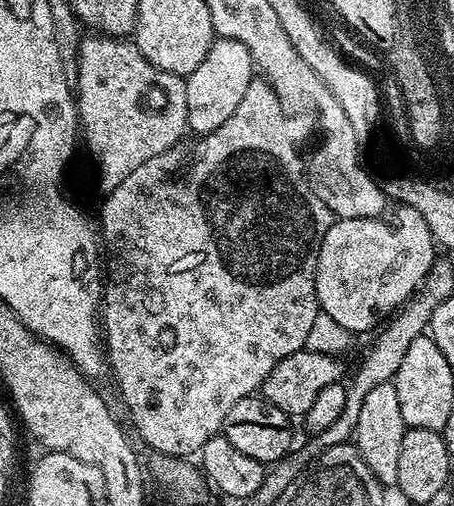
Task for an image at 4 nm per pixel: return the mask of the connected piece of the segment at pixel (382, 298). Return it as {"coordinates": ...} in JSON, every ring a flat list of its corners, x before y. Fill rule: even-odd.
{"coordinates":[[410,207,395,210,392,227,381,217,335,219,320,244,316,268,319,309,351,334,372,329,378,316,389,315,407,302,435,262,436,243,424,218]]}

